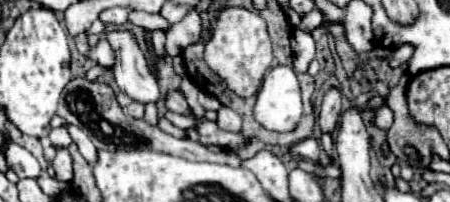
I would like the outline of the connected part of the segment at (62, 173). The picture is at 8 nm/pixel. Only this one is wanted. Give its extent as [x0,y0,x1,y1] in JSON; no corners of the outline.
[53,148,73,182]

